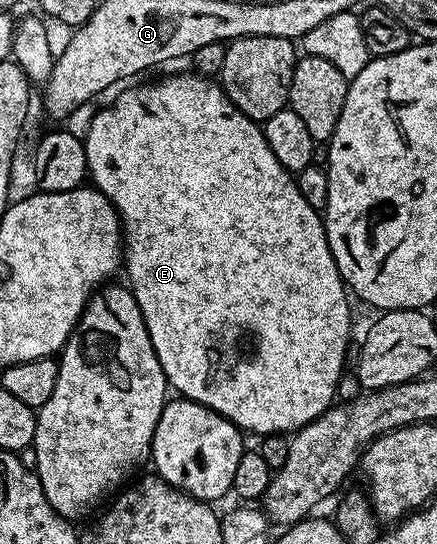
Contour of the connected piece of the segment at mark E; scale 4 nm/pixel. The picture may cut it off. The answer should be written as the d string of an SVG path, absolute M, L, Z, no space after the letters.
M196 72L177 73L150 85L137 85L121 93L105 110L94 112L89 130L83 138L87 155L87 177L95 188L117 209L123 230L123 273L129 276L128 288L133 290L147 327L155 355L165 372L166 382L178 389L182 398L198 401L214 409L246 434L289 435L311 423L334 404L337 384L345 369L345 352L349 349L349 332L353 317L345 298L347 286L342 281L335 259L329 250L322 214L307 203L297 186L294 174L287 172L275 159L275 151L265 138L264 128L252 121L231 103L216 80Z

